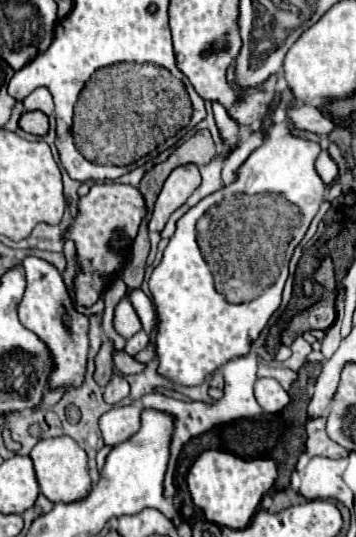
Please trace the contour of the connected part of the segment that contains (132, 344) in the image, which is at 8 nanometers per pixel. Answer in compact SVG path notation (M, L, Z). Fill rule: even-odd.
M141 330L141 332L137 332L133 338L127 340L127 344L125 344L125 352L131 354L131 356L135 356L137 352L141 352L141 350L147 346L147 342L149 342L149 336Z

